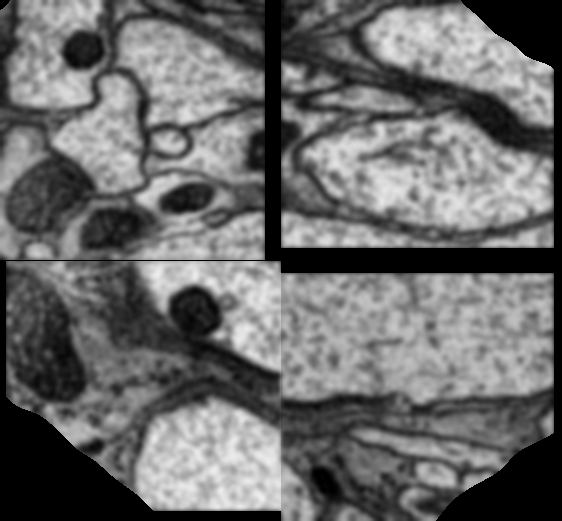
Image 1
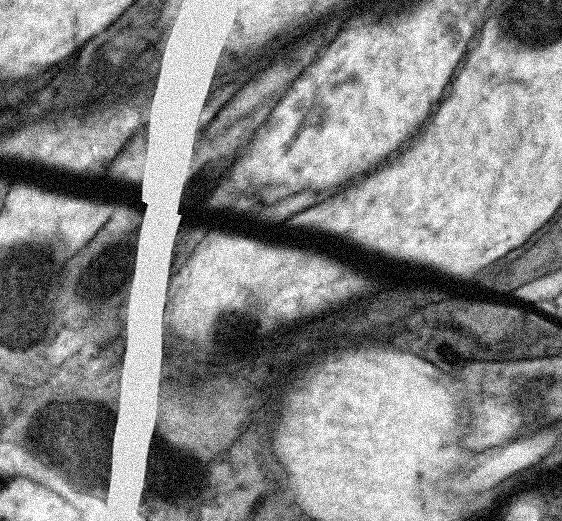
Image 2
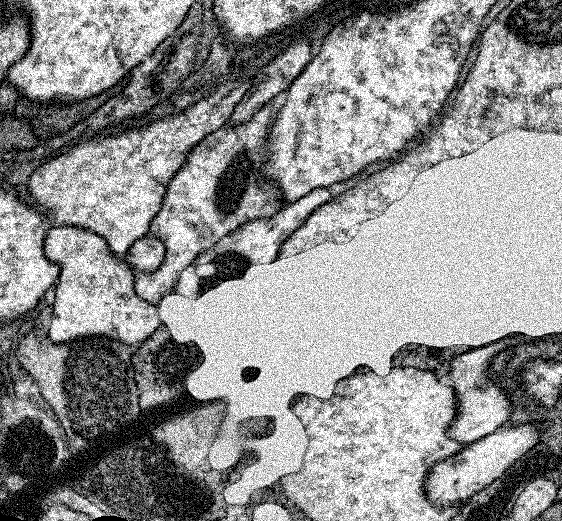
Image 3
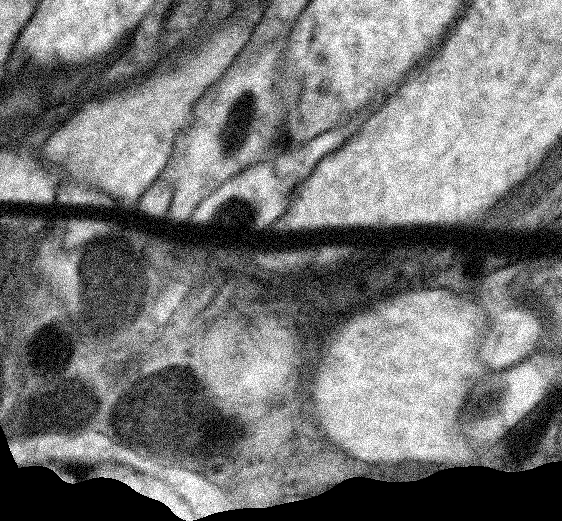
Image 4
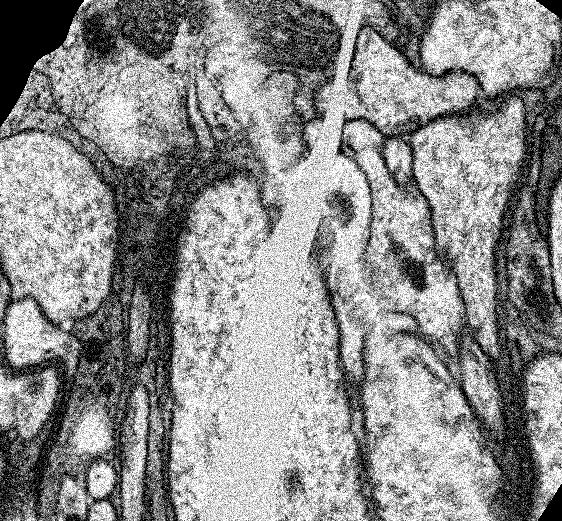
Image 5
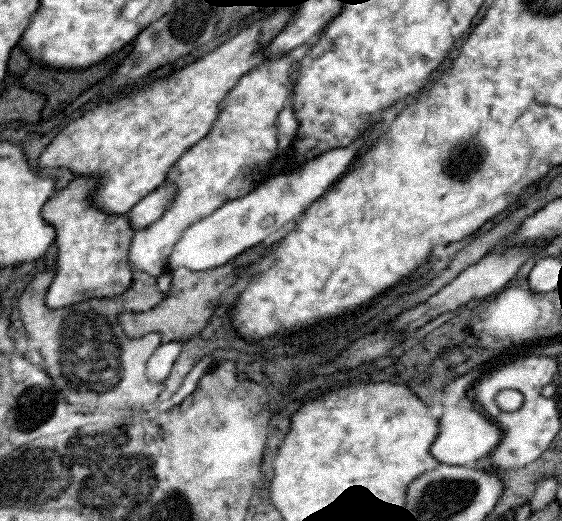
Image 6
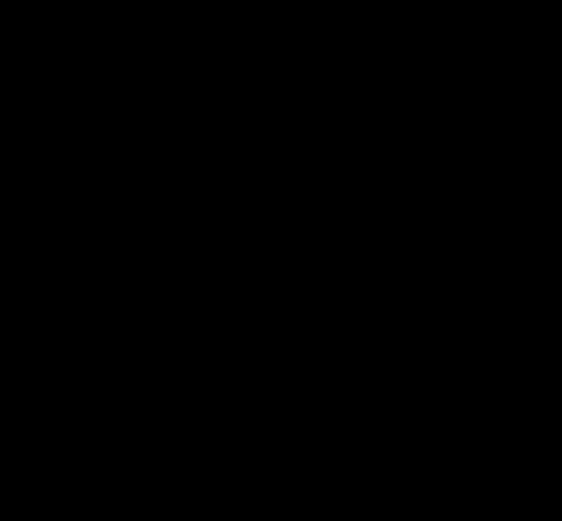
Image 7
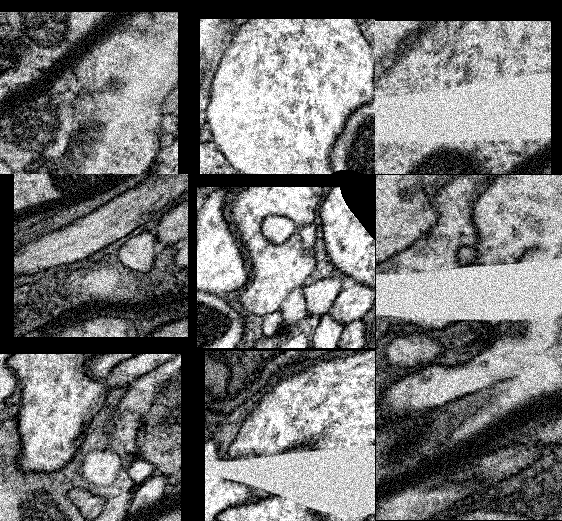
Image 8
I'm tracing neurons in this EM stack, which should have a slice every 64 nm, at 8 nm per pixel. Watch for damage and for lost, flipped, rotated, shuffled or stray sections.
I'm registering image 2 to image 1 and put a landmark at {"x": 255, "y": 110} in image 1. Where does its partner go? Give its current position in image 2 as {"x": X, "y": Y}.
{"x": 120, "y": 166}

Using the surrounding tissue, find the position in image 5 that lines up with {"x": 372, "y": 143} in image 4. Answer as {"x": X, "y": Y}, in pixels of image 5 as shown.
{"x": 327, "y": 381}

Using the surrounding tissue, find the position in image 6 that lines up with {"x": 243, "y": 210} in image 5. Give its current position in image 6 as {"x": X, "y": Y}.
{"x": 245, "y": 310}

